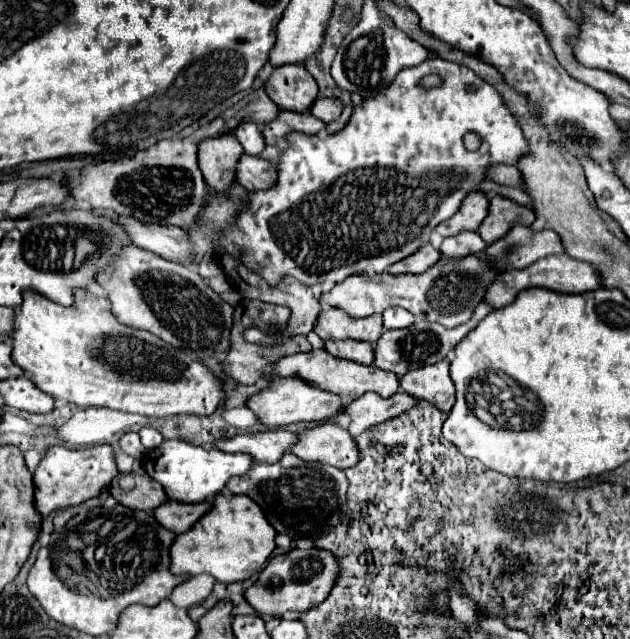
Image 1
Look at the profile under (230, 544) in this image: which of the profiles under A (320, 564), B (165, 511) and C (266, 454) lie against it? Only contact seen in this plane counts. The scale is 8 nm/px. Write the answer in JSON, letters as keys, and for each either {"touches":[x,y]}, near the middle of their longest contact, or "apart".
{"A":{"touches":[265,565]},"B":{"touches":[198,519]},"C":"apart"}

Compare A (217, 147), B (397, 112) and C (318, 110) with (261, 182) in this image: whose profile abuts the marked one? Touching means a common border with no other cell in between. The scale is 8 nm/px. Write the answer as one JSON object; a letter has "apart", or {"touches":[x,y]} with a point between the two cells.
{"A":{"touches":[235,167]},"B":{"touches":[271,186]},"C":"apart"}

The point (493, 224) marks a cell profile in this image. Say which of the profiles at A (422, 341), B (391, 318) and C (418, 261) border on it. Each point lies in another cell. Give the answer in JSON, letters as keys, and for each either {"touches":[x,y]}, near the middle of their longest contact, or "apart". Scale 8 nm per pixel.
{"A":"apart","B":"apart","C":"apart"}

